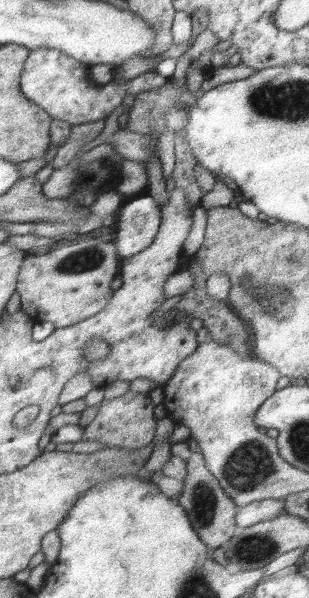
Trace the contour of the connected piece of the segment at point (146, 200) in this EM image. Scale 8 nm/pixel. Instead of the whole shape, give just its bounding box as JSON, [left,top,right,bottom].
[115,197,163,259]

